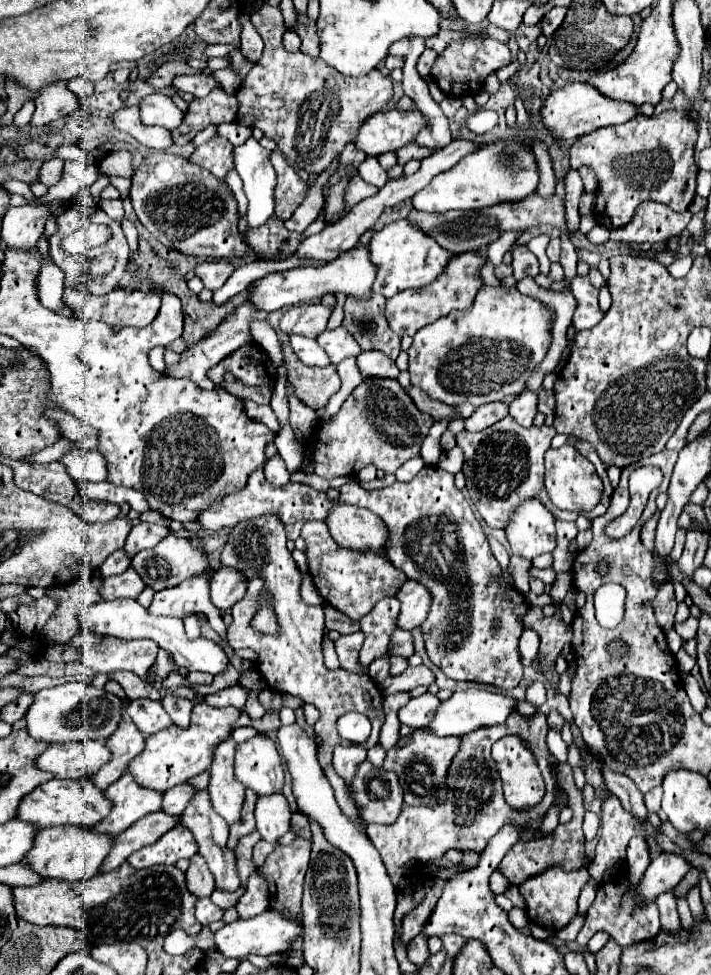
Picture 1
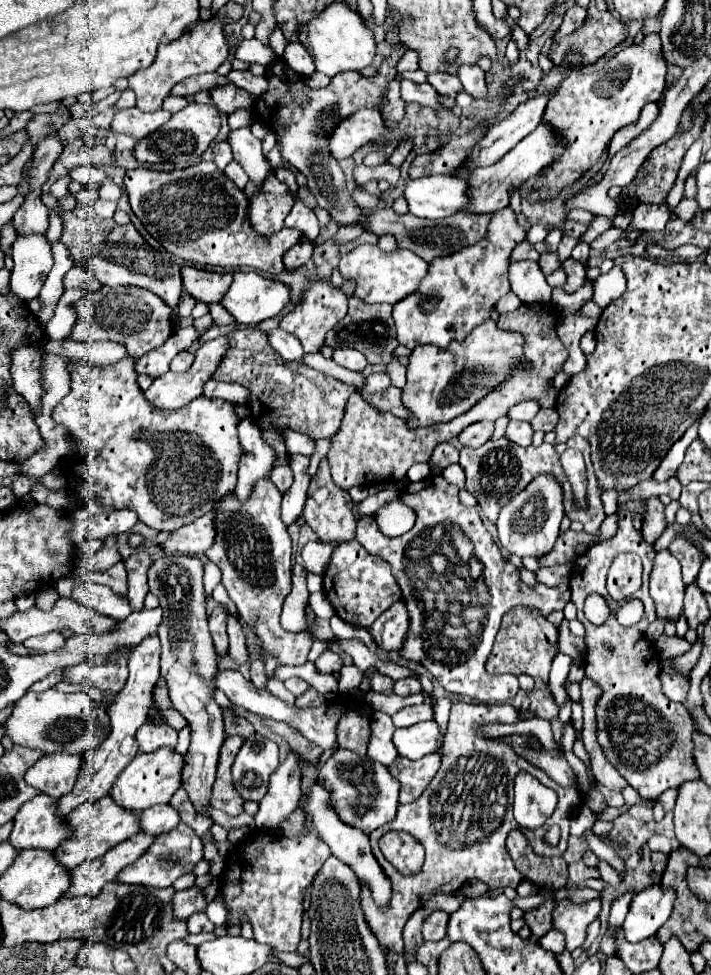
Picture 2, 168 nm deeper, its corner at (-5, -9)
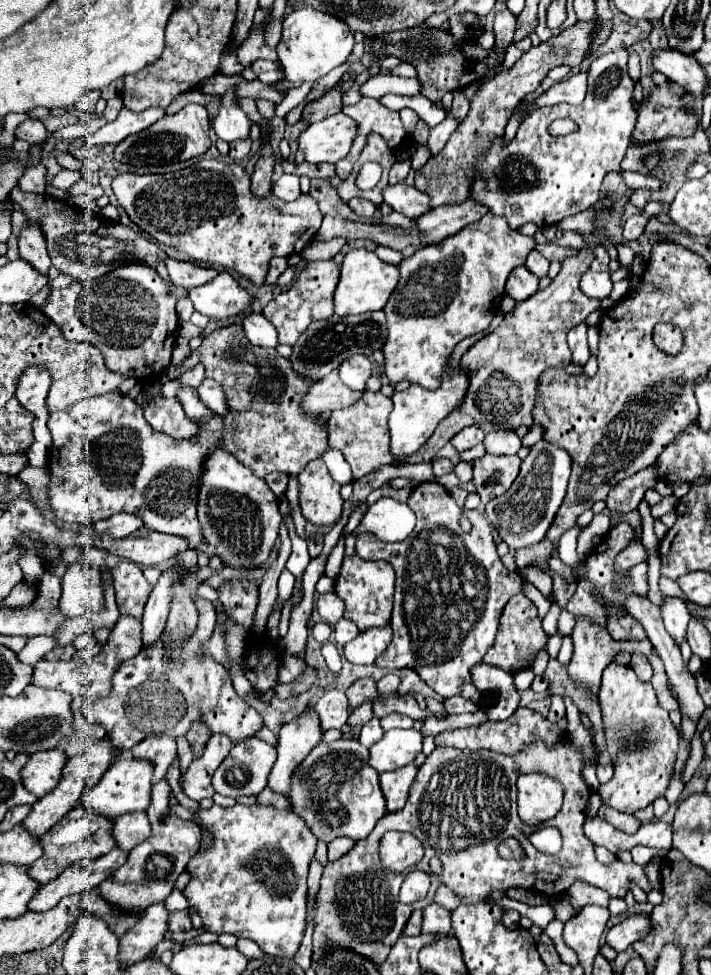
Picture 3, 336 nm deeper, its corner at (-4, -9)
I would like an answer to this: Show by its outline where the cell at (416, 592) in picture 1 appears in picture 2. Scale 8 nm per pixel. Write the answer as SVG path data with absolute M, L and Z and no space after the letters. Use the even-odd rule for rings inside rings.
M399 600L371 624L369 634L373 636L373 642L381 650L393 652L393 650L401 648L407 626L409 626L409 616L407 616L405 604Z

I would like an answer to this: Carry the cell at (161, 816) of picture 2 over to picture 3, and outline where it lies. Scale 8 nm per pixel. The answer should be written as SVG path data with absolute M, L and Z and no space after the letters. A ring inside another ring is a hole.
M144 810L130 812L130 814L116 818L114 828L112 828L112 834L118 842L118 848L128 850L128 852L134 846L138 846L140 842L144 842L146 838L150 838L150 832L152 832L152 826L150 826L150 820Z

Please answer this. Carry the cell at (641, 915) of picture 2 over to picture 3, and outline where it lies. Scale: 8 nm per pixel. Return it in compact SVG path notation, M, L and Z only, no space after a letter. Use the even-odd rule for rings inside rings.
M632 914L630 918L612 926L606 936L606 942L616 950L622 952L632 946L636 940L646 938L652 932L652 918L648 914Z

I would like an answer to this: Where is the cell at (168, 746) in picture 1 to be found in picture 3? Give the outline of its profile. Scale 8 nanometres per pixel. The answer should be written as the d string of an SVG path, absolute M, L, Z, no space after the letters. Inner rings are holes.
M120 758L108 768L108 772L102 776L98 786L94 786L84 802L88 802L98 814L114 820L126 812L134 810L146 810L150 806L150 794L152 794L152 774L154 774L154 764L148 760L138 760L138 758Z

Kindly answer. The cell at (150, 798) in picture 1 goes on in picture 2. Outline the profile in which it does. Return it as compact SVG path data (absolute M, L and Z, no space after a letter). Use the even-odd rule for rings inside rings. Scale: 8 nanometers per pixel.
M109 796L97 800L95 803L84 802L65 818L65 824L71 826L73 836L69 836L67 840L63 840L57 846L57 850L53 852L55 860L59 864L63 864L63 868L73 870L83 860L95 860L95 858L103 856L109 848L113 848L119 842L123 842L123 840L139 834L139 820L135 816L137 816L137 812L119 808Z

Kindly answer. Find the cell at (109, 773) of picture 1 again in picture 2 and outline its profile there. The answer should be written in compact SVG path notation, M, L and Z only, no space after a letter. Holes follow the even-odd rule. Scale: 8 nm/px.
M151 634L151 638L143 638L143 642L139 642L133 648L133 652L129 656L129 680L107 710L109 718L111 718L111 732L109 732L107 740L103 740L93 750L93 754L91 752L83 754L83 766L79 770L79 776L77 776L77 782L75 782L71 794L63 794L57 800L59 818L65 818L73 808L77 808L79 802L97 802L99 798L107 796L115 778L137 756L139 750L137 750L137 742L135 742L135 732L147 720L147 710L151 706L151 690L153 690L155 682L159 680L159 656L161 656L161 644L159 644L157 634Z

